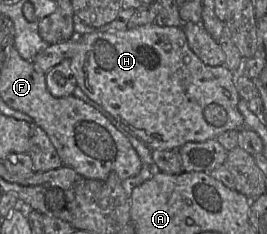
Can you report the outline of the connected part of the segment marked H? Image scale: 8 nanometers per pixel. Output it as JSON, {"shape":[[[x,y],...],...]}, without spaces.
{"shape":[[[148,24],[114,32],[90,32],[79,38],[79,51],[70,59],[77,86],[93,101],[100,104],[110,115],[109,119],[122,132],[136,137],[151,150],[177,150],[188,142],[204,142],[229,130],[245,128],[244,118],[238,109],[239,93],[234,84],[234,73],[224,65],[209,66],[203,63],[190,49],[183,28],[180,26],[160,26]]]}

